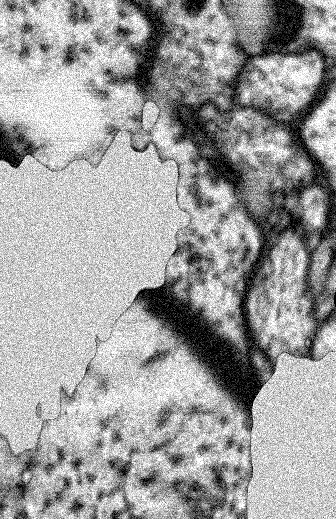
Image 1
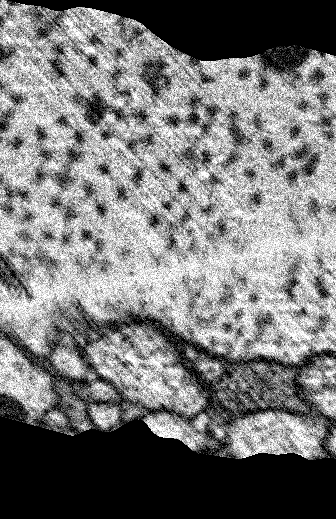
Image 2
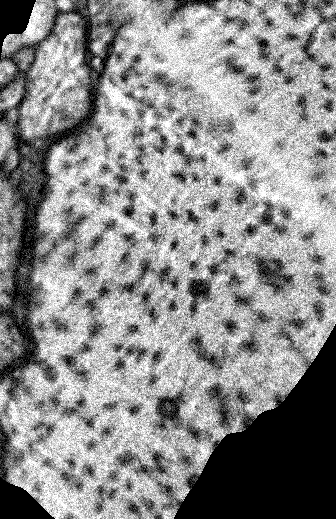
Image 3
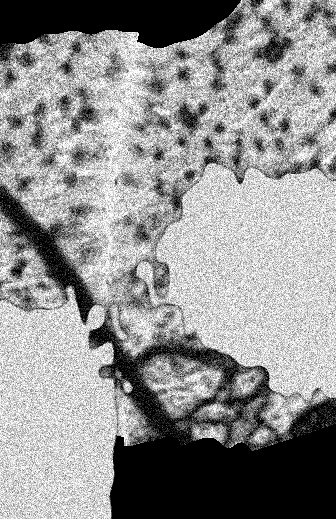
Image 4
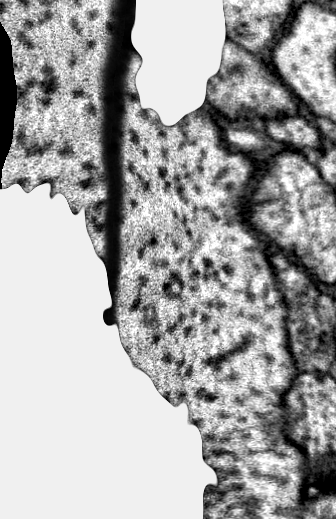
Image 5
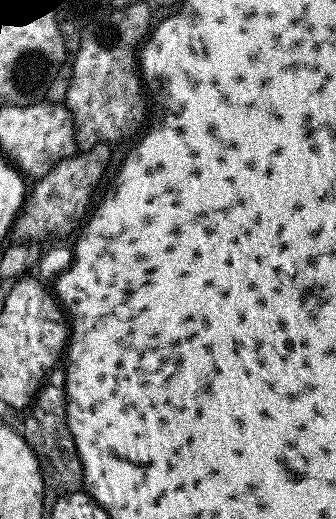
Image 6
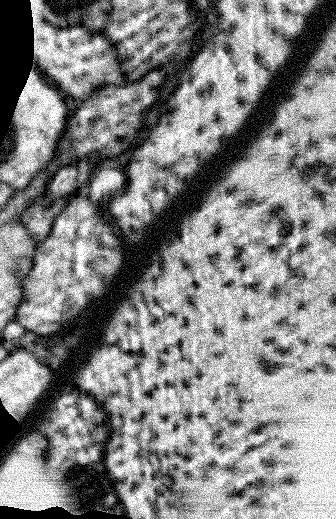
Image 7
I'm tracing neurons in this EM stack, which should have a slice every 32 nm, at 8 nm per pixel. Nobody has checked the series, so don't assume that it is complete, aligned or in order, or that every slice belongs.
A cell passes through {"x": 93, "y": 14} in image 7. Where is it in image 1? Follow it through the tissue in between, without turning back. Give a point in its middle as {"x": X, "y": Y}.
{"x": 253, "y": 49}

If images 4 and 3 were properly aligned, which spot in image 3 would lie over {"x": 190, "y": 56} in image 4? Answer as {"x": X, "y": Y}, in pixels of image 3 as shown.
{"x": 238, "y": 348}

